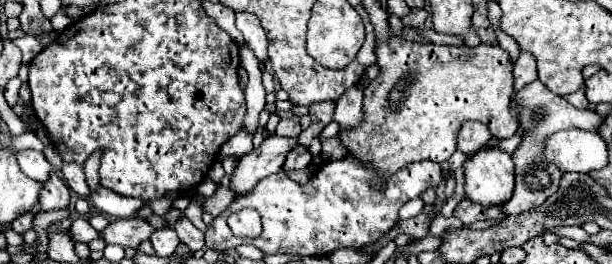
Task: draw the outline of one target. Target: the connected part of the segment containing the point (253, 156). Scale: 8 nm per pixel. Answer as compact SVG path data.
M275 135L267 137L257 149L253 149L249 155L239 159L233 173L231 189L243 195L251 191L261 179L281 171L287 153L295 145L297 145L297 139L291 139L291 137L275 137Z

